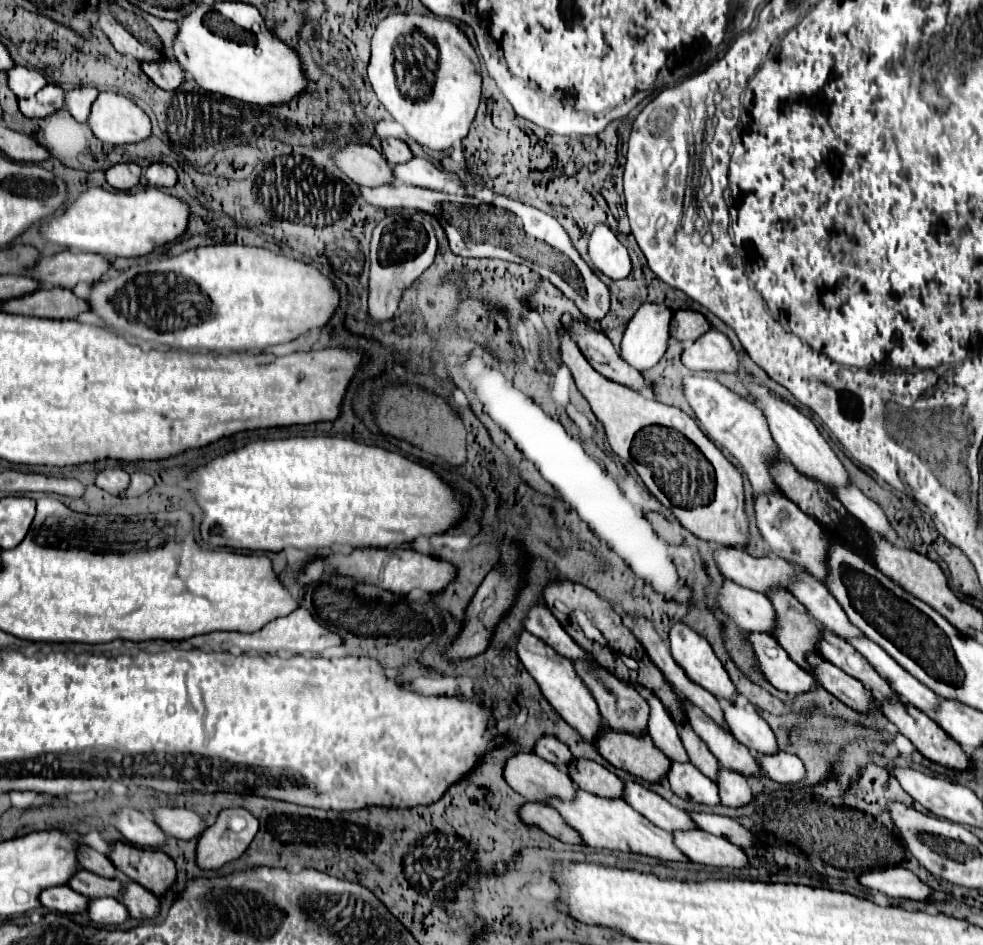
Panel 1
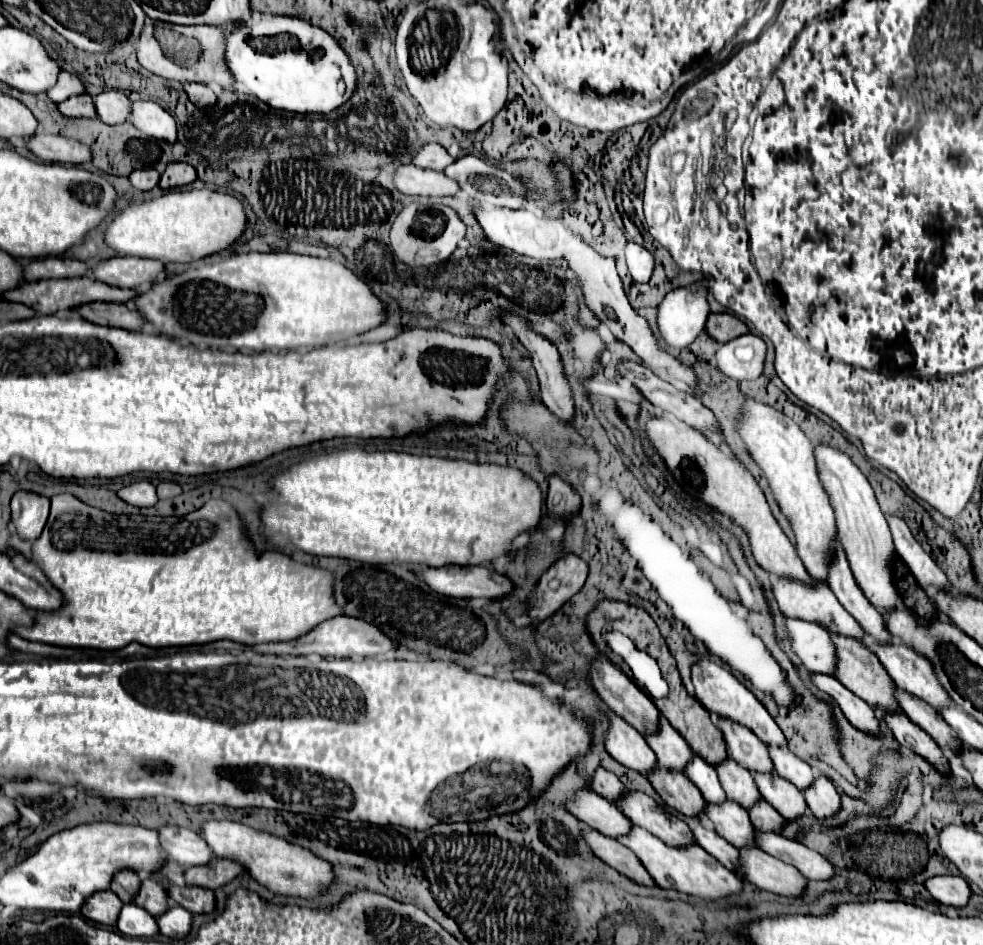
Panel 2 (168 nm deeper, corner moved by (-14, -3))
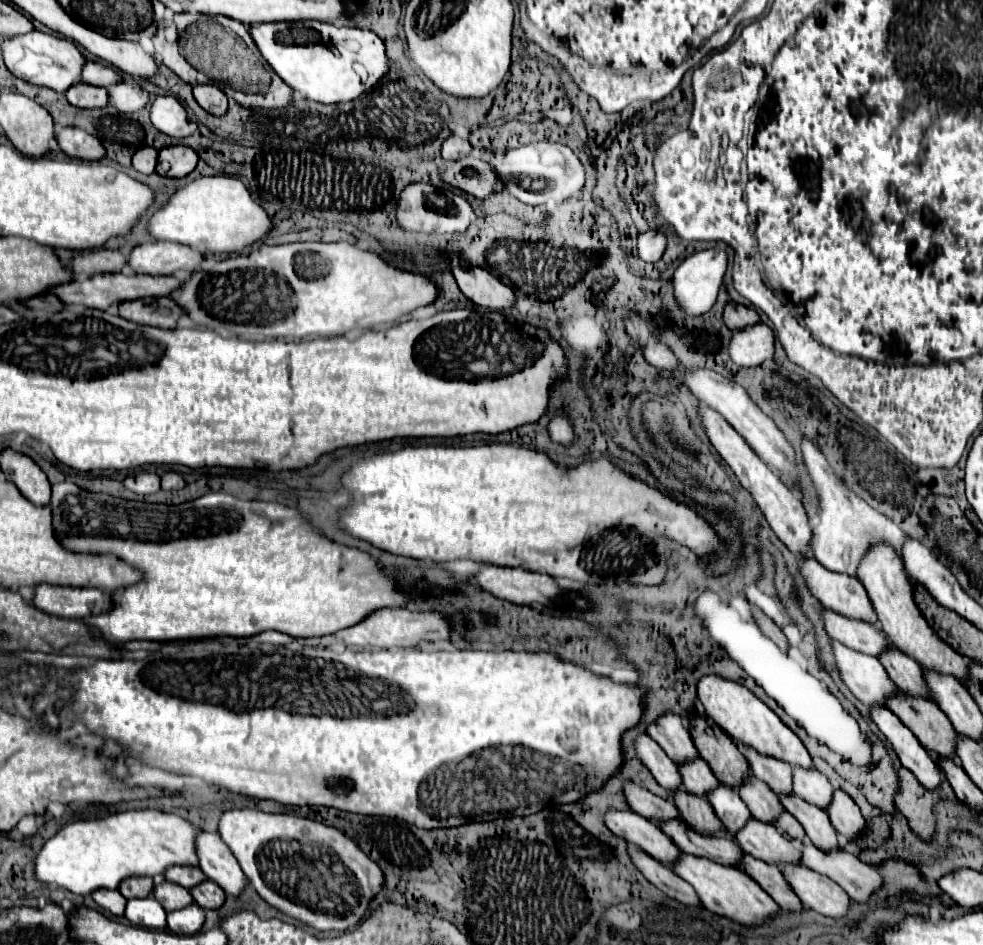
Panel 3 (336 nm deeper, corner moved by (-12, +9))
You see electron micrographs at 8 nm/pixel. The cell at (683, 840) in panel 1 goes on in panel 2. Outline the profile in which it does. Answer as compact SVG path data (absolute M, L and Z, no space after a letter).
M760 848L740 850L740 874L754 886L786 898L800 898L806 892L808 880L794 866L762 852Z

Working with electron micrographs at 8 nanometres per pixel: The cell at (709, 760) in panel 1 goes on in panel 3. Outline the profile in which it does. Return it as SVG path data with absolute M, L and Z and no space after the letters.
M750 774L750 780L736 786L736 790L756 820L772 822L772 820L776 820L776 816L780 812L784 812L780 800L772 792L772 788L768 788L768 784L756 780L752 774Z

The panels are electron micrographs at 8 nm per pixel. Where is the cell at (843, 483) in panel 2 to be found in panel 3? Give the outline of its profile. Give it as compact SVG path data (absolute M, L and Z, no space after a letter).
M878 542L872 544L872 548L868 548L858 566L858 580L866 588L878 622L884 634L892 640L892 644L896 644L902 652L908 652L914 660L920 660L920 664L928 664L928 668L944 668L944 672L952 672L952 676L964 682L966 658L954 652L948 644L940 642L932 628L926 624L926 620L920 616L920 610L916 608L912 598L912 586L906 576L904 564L900 562L900 556L896 556L892 544Z

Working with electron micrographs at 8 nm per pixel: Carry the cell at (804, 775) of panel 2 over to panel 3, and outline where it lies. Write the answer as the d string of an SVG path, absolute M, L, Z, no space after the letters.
M794 766L792 770L792 786L798 796L816 804L818 808L826 808L828 800L832 798L832 784L830 780L816 768L802 768Z

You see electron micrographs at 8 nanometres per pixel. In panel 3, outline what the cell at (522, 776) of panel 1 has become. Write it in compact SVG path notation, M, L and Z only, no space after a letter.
M608 810L604 814L606 826L612 834L624 838L628 844L638 846L652 858L668 864L668 860L676 860L680 856L680 850L652 824L652 820L632 812L632 810Z

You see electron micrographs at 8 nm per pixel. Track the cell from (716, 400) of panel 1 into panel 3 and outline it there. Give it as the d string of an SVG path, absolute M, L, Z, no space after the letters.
M806 436L800 438L800 452L802 452L802 462L808 470L808 476L812 478L812 484L818 494L818 524L812 528L812 540L810 540L812 556L824 568L828 568L832 572L856 576L856 566L872 542L886 540L900 554L900 544L904 542L904 532L892 520L888 520L884 514L876 512L870 504L866 504L844 482L844 478L840 478L832 470L832 466L828 464L828 460L820 452L820 448Z

